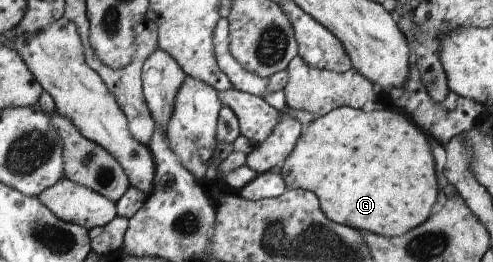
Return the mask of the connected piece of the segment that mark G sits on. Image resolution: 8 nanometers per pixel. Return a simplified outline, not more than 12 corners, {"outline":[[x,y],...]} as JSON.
{"outline":[[343,105],[281,165],[329,220],[396,237],[431,216],[435,150]]}

